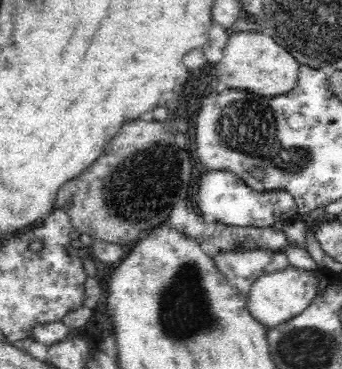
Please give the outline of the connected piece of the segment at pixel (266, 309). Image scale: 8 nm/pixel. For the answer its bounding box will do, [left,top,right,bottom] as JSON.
[248,266,319,329]

